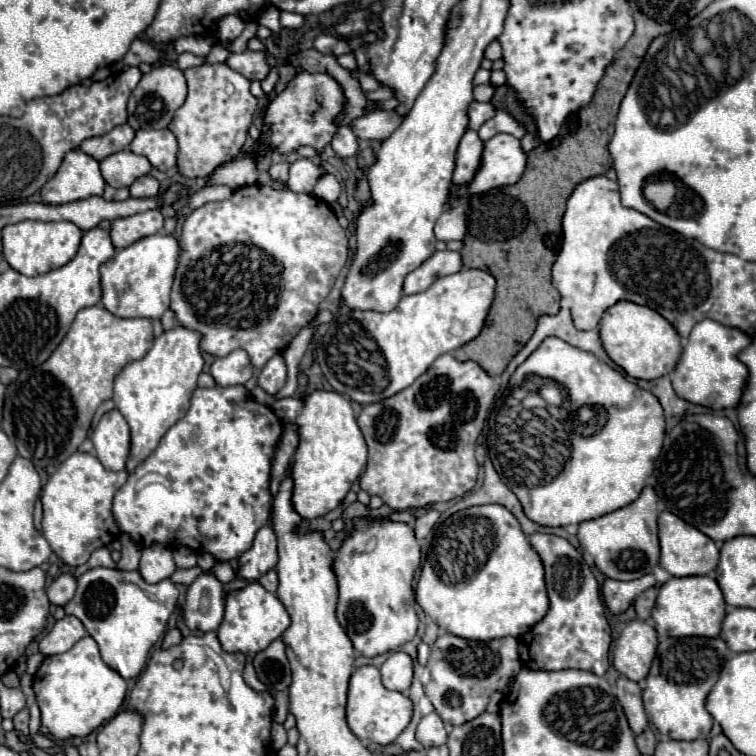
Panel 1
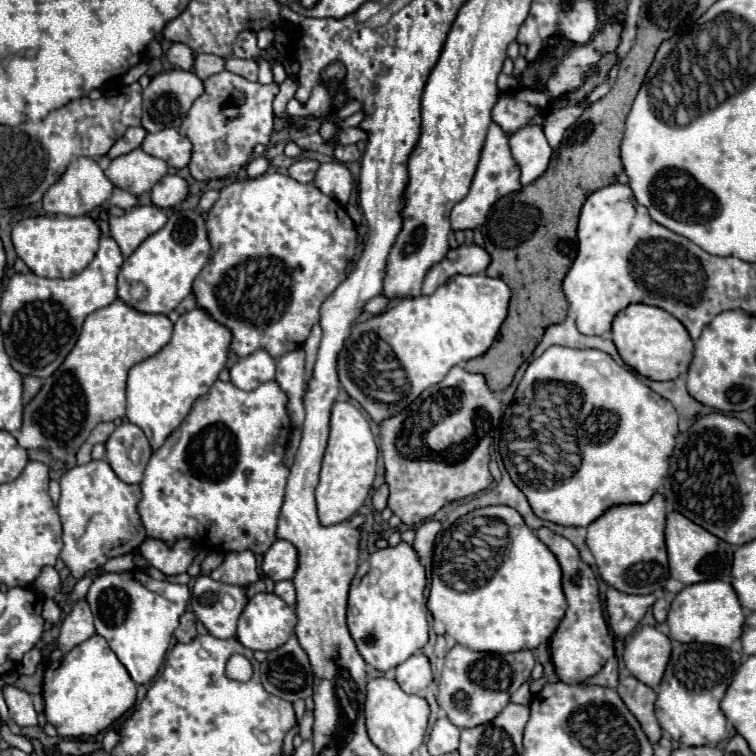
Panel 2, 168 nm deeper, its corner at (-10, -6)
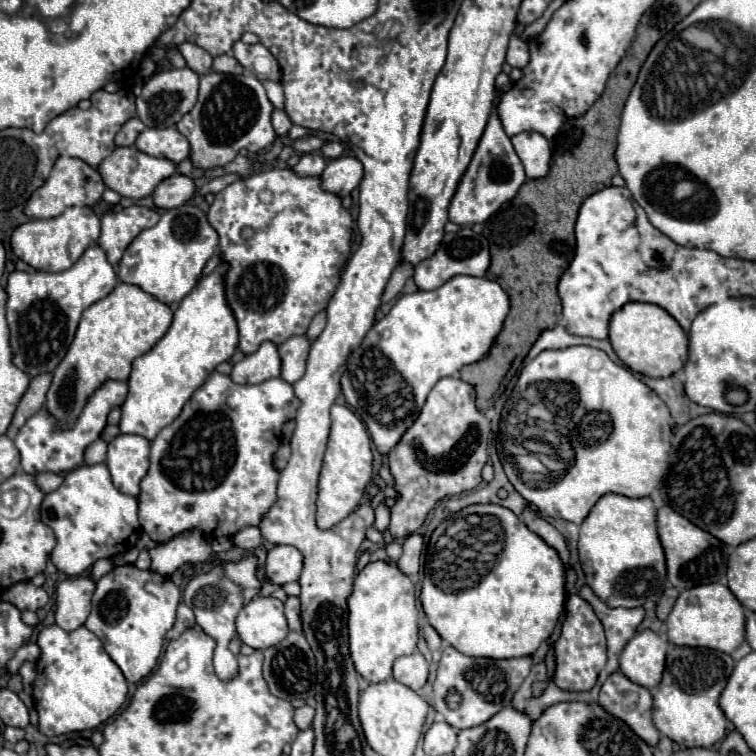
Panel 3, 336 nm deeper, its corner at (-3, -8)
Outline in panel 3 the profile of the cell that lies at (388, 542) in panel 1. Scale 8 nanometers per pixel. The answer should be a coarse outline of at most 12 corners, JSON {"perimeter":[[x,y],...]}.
{"perimeter":[[369,563],[349,597],[357,673],[387,681],[415,651],[415,587]]}

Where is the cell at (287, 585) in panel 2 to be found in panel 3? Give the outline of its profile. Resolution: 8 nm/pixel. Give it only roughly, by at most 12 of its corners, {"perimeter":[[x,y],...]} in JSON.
{"perimeter":[[285,601],[285,617],[291,631],[303,631],[301,603]]}

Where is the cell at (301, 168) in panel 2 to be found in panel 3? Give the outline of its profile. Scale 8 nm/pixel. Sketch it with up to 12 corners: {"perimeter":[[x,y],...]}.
{"perimeter":[[307,153],[293,167],[299,175],[321,175],[323,155]]}

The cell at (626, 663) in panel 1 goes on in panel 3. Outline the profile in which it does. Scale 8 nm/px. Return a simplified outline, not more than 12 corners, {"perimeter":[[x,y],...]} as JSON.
{"perimeter":[[637,633],[619,657],[621,673],[653,689],[665,669],[667,641]]}

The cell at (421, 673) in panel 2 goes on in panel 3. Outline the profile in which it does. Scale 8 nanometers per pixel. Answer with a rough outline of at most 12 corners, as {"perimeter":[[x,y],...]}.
{"perimeter":[[419,651],[399,657],[395,681],[421,689],[429,663]]}

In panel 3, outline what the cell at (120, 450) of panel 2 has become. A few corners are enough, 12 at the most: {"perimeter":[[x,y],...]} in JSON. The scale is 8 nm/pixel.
{"perimeter":[[119,435],[109,443],[113,485],[139,495],[149,469],[149,441]]}

